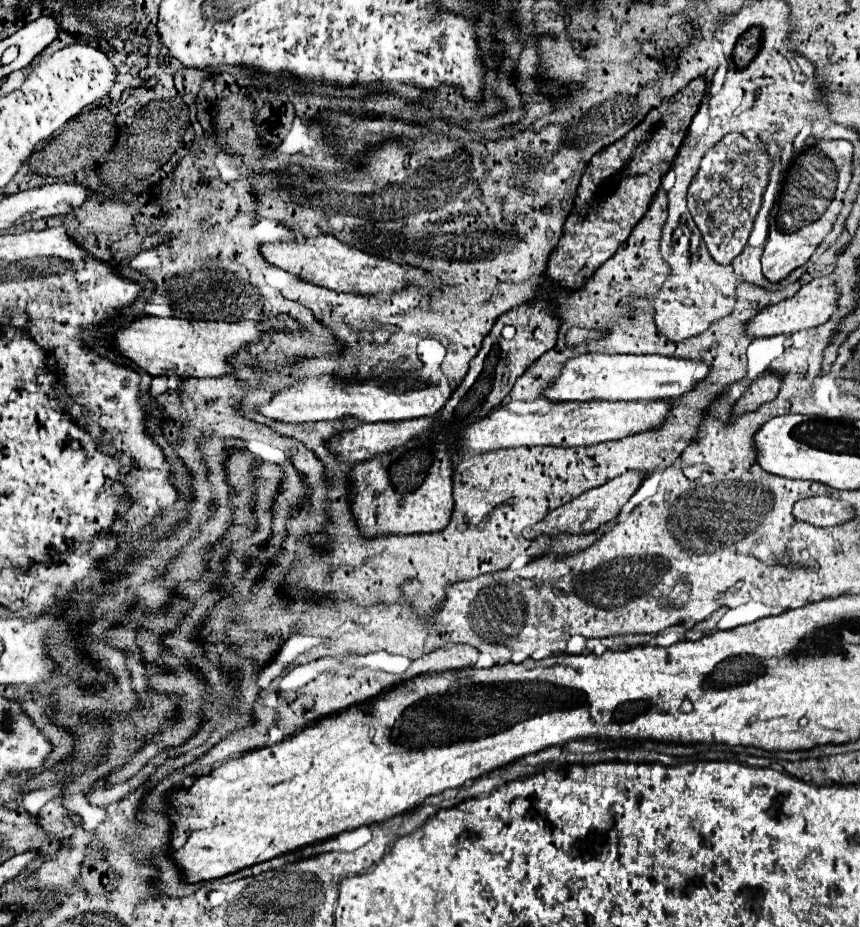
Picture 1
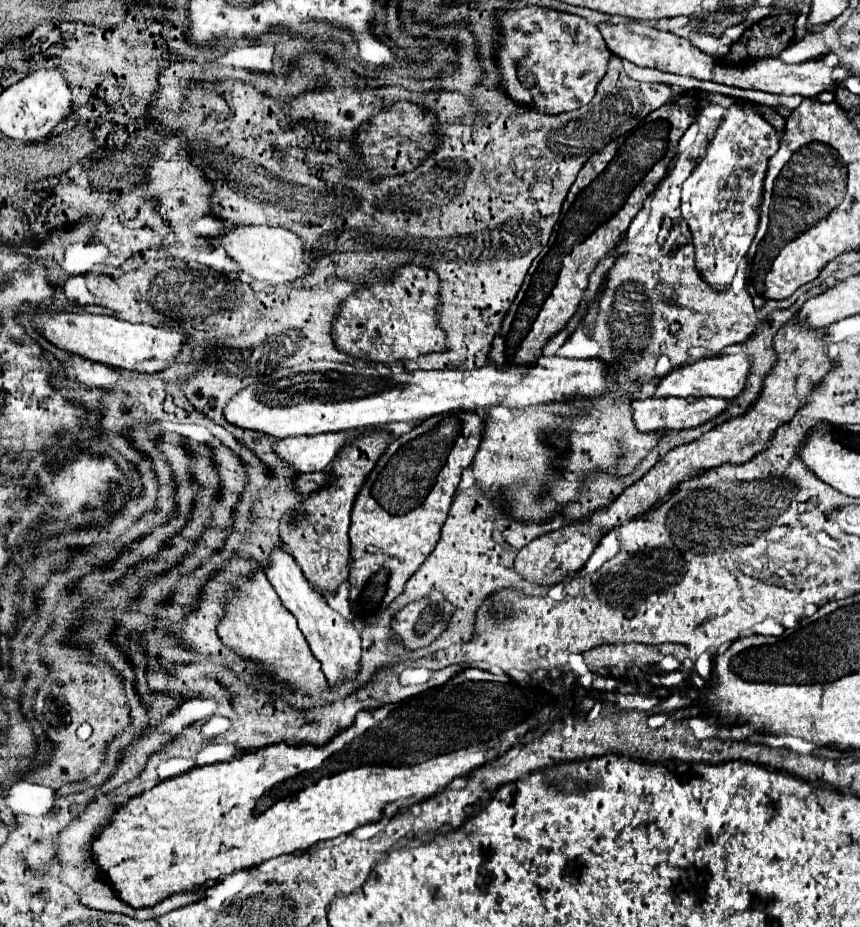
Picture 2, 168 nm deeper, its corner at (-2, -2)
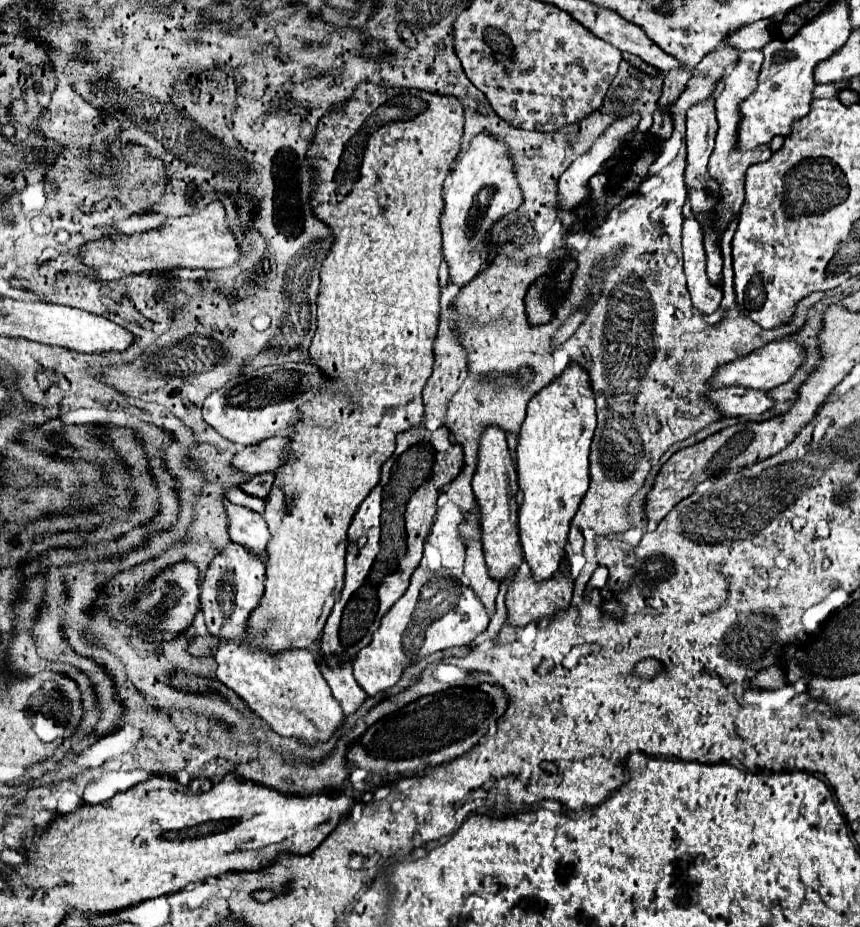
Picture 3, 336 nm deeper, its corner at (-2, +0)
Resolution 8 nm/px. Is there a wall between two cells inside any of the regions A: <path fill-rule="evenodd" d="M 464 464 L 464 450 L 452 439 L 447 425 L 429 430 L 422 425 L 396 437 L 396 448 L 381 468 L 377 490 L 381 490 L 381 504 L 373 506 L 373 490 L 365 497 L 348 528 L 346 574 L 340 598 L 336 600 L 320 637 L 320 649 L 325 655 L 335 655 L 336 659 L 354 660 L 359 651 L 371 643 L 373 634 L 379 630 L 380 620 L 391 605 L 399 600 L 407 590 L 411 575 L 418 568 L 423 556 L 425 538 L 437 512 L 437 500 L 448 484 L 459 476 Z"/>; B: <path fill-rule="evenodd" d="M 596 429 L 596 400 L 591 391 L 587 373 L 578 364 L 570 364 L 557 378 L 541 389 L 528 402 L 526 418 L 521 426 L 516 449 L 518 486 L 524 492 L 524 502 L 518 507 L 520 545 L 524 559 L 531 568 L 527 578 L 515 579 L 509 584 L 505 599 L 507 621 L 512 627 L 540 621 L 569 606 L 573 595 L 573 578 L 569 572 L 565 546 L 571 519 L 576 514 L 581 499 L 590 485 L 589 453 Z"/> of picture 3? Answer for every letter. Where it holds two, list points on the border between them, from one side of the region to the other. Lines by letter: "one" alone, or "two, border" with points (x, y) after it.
A: one
B: two, border (565, 559), (549, 578), (536, 579), (531, 573)

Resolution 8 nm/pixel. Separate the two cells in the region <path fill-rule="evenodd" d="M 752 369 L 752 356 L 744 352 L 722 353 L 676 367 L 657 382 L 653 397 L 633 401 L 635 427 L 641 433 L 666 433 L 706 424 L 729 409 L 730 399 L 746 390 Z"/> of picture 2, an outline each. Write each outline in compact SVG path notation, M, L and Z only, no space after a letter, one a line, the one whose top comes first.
M722 353L720 356L706 357L680 368L676 367L667 373L655 385L653 397L680 397L691 396L717 397L737 399L746 390L753 369L752 356L741 353Z
M691 396L680 397L651 397L642 400L634 400L632 403L632 416L635 427L641 433L666 433L666 431L680 431L695 428L714 420L730 407L730 399Z

